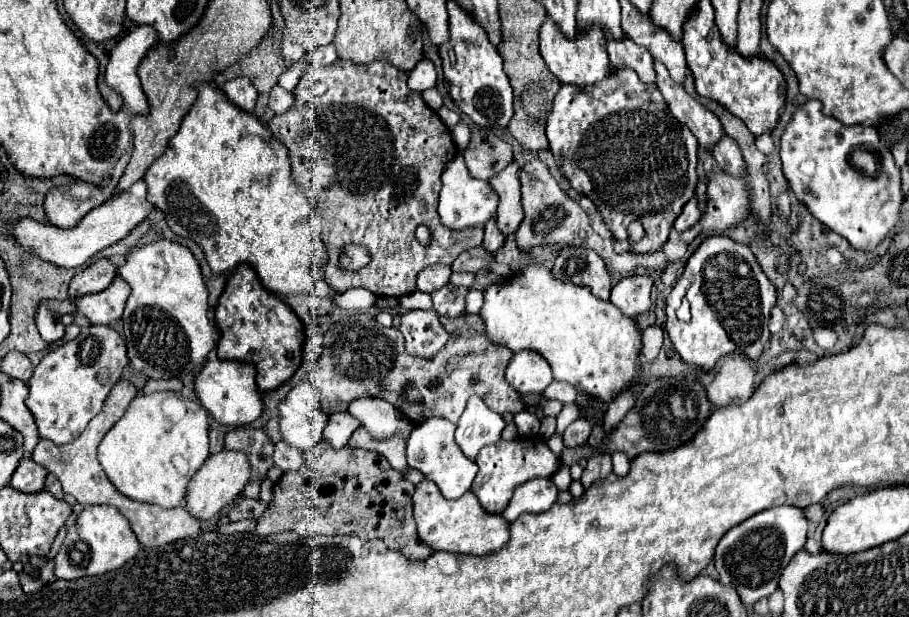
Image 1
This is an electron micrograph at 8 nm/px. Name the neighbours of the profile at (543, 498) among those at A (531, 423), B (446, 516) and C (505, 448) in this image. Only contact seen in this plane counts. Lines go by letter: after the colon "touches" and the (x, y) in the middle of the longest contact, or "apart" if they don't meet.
A: apart
B: touches (504, 518)
C: touches (520, 485)

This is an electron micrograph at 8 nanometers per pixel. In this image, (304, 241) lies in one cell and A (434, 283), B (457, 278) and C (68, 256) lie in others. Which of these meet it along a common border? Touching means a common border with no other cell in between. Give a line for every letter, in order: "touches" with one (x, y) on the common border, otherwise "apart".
A: apart
B: apart
C: touches (146, 195)

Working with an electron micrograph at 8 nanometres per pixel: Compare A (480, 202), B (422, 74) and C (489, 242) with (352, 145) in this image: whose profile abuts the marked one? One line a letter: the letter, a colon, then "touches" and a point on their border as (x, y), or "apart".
A: touches (438, 199)
B: touches (409, 86)
C: touches (482, 235)

